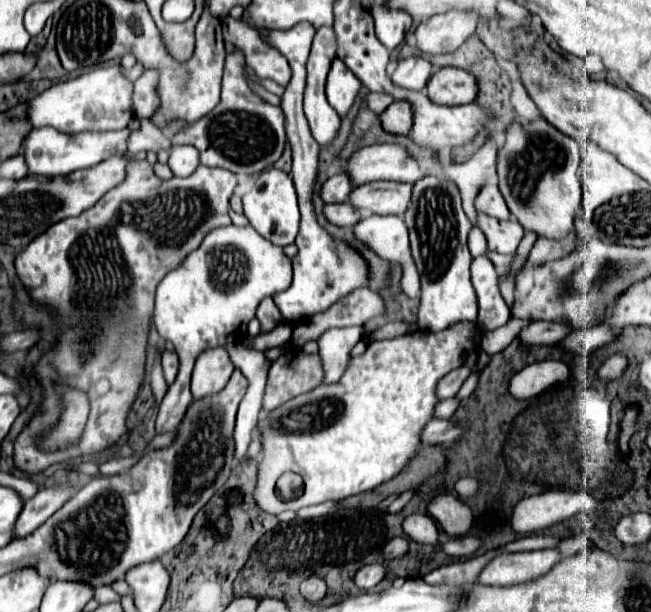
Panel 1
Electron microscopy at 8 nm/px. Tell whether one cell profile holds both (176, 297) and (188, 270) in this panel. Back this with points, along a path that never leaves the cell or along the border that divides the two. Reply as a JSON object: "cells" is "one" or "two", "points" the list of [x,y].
{"cells":"one","points":[[187,284]]}

